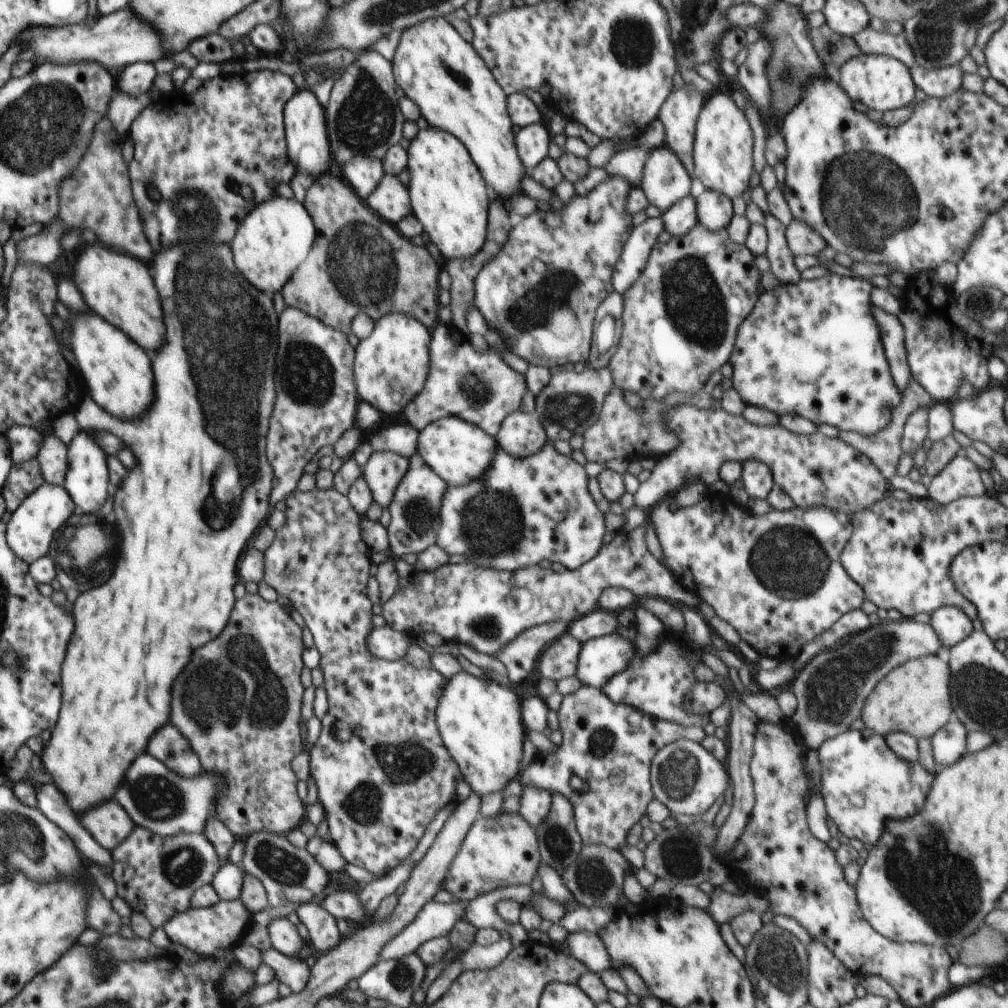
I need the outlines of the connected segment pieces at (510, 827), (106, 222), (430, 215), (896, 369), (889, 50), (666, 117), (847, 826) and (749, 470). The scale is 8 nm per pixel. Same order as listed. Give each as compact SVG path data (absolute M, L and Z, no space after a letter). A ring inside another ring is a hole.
M501 810L494 817L479 816L467 832L460 850L455 854L442 886L444 890L458 897L461 902L467 902L502 887L530 885L541 862L537 841L535 828L528 825L520 814L507 813Z
M105 117L96 124L93 131L91 144L83 160L79 163L77 170L72 177L65 179L61 185L60 192L60 214L58 217L63 220L69 229L84 228L88 234L98 234L100 240L115 250L122 250L121 253L136 254L136 258L150 260L154 256L154 248L150 248L147 236L144 235L142 213L136 207L131 181L129 180L129 169L126 160L122 155L123 138L117 134L112 122Z
M427 128L424 131L420 131L419 134L414 138L414 140L406 143L408 154L407 169L410 172L410 184L407 186L409 193L409 198L411 201L411 208L413 211L413 216L422 224L423 230L430 237L430 242L432 242L437 250L441 253L442 261L450 259L470 259L476 254L480 253L480 250L484 247L487 242L487 225L488 225L488 212L491 201L491 194L487 189L484 178L481 176L480 170L476 168L476 164L472 161L468 150L458 142L458 140L445 132L444 130L439 130L436 128Z
M872 302L871 313L879 326L885 355L887 356L893 379L899 391L903 394L903 390L911 377L911 370L907 361L907 350L905 349L904 327L896 315L887 313L872 304Z
M868 26L852 38L864 54L888 55L901 60L909 68L918 64L915 52L903 33L895 35Z
M684 86L674 90L660 107L658 119L665 128L665 146L676 154L686 172L694 178L693 144L698 115L707 97Z
M850 729L827 739L817 751L822 765L821 795L826 803L826 811L845 837L856 838L869 848L879 842L889 821L904 821L925 808L935 773L926 771L918 761L909 762L901 758L888 746L885 736L875 730Z
M747 459L742 465L741 479L749 497L766 499L775 484L772 471L758 459Z

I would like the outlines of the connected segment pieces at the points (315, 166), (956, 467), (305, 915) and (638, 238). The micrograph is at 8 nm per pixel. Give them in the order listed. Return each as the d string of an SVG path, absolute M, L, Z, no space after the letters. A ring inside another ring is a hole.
M310 88L298 89L296 94L286 102L283 111L287 154L297 167L297 172L312 175L314 179L327 172L333 160L327 138L325 110L311 92Z
M962 451L933 476L927 490L928 496L941 505L962 497L979 497L987 492L979 468Z
M302 903L296 911L302 924L308 929L309 946L319 955L332 950L342 939L337 919L322 905Z
M662 214L648 217L643 223L633 227L612 273L614 291L623 295L638 280L650 251L664 228Z

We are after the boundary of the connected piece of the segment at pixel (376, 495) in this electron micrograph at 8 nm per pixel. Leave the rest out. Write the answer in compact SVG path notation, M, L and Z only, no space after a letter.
M374 451L363 466L363 477L373 500L384 508L392 502L398 484L408 470L409 458L390 451Z

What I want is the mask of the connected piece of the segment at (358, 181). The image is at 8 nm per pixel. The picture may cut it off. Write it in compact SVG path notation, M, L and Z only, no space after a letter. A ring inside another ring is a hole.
M356 156L342 165L342 170L343 180L363 201L372 195L386 174L382 161L362 156Z

